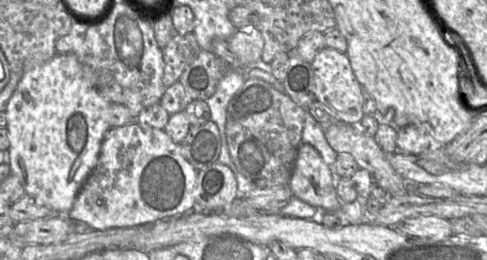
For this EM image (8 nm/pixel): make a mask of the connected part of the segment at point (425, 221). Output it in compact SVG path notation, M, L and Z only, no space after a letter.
M419 215L405 219L395 225L400 232L409 235L444 240L454 235L450 220L437 215Z

